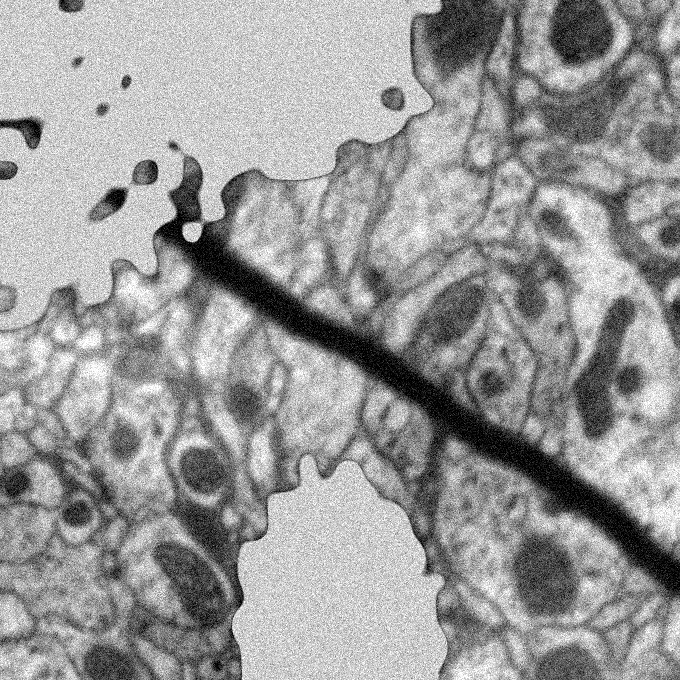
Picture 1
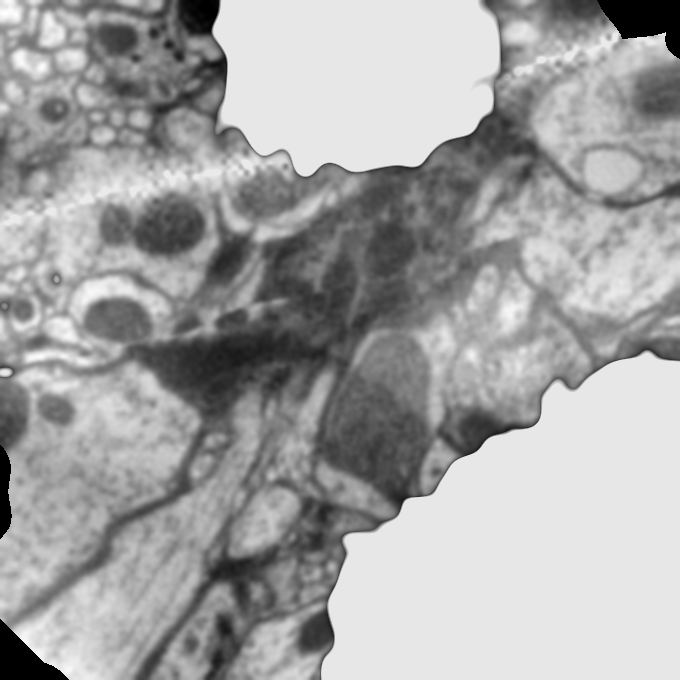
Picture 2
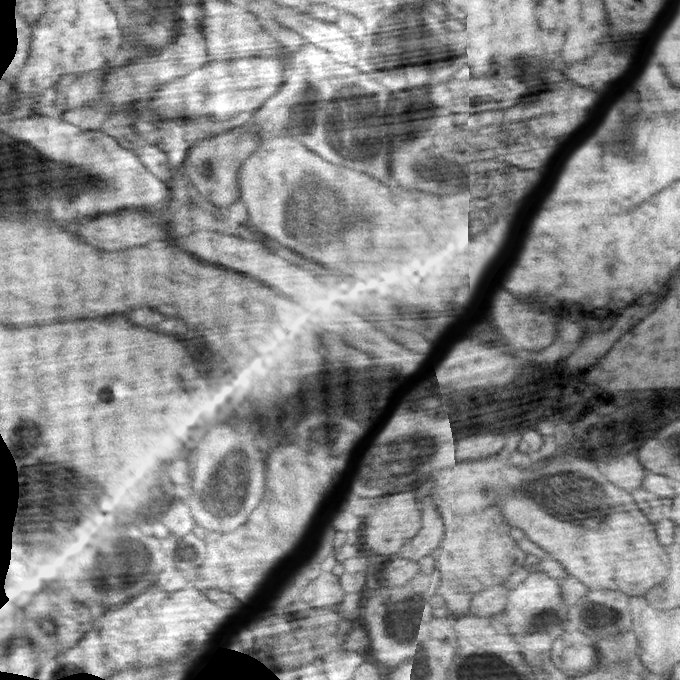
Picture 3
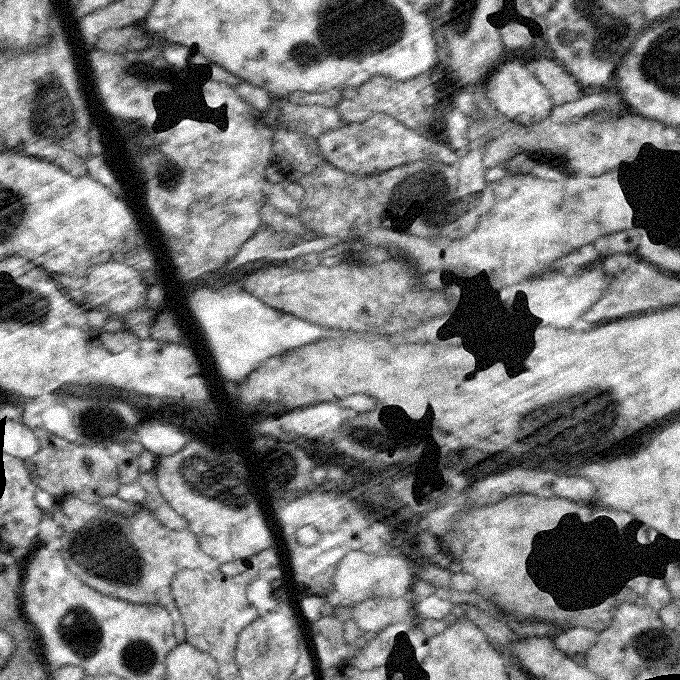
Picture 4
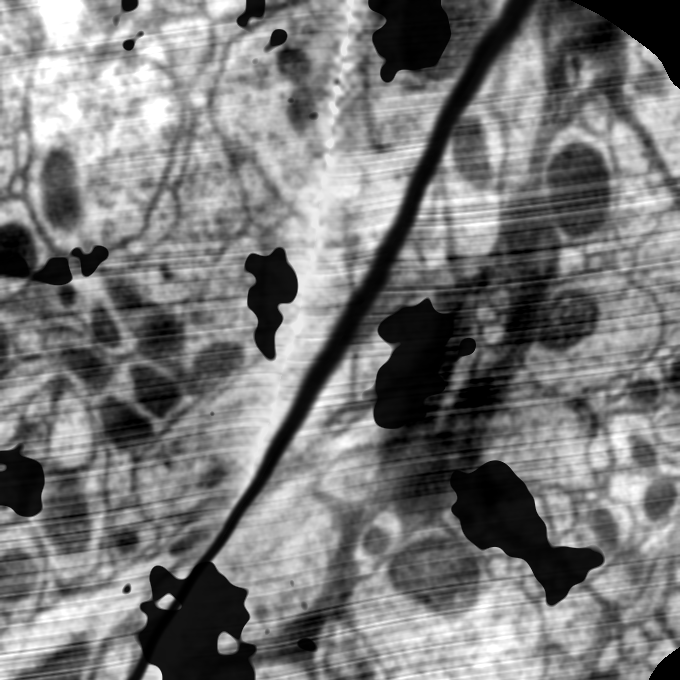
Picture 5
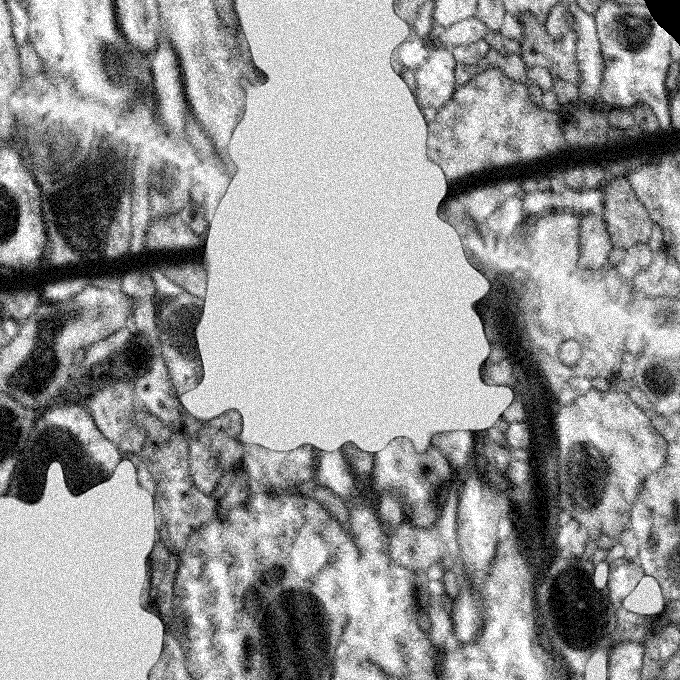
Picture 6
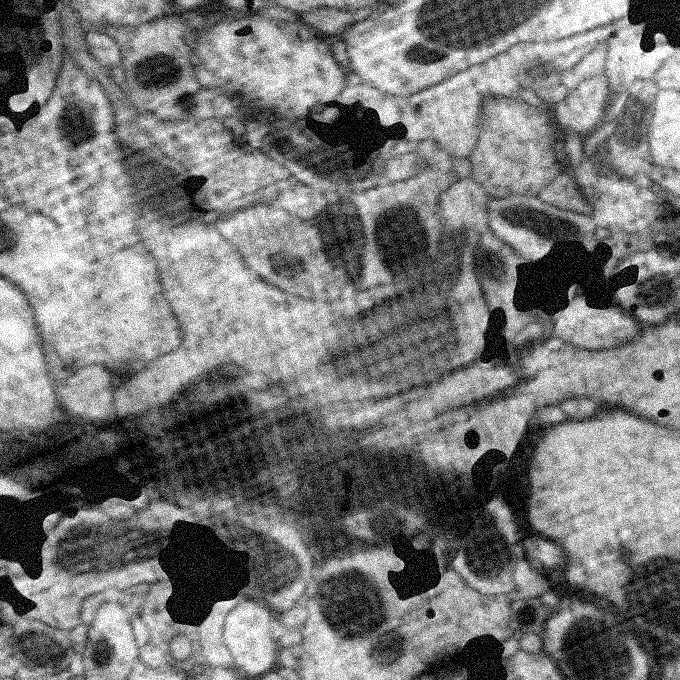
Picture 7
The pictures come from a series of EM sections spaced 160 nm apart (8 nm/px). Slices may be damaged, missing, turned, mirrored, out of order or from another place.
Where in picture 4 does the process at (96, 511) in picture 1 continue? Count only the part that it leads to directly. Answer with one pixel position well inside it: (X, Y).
(274, 590)

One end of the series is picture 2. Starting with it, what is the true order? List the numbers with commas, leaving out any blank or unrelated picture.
2, 7, 3, 5, 6, 4, 1

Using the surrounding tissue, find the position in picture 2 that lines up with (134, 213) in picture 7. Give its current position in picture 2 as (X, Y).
(646, 324)

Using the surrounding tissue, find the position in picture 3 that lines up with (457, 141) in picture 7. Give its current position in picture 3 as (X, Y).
(309, 19)

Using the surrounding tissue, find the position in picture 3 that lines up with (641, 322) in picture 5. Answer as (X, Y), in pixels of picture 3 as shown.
(630, 568)

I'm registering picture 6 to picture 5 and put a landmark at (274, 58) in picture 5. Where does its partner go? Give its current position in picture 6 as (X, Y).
(228, 668)

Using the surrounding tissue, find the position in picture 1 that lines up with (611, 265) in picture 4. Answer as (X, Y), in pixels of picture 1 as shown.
(360, 168)

